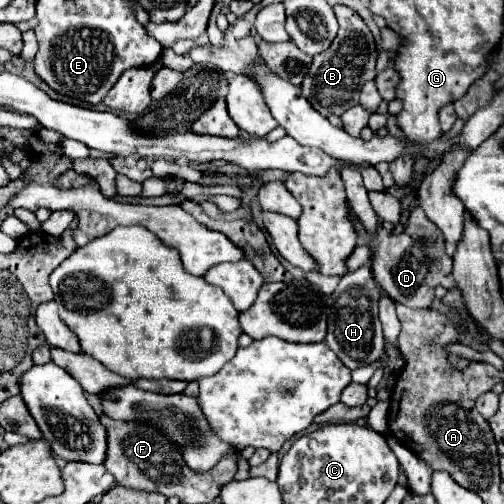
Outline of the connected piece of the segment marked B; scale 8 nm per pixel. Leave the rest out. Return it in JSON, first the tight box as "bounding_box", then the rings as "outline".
{"bounding_box":[302,4,378,116],"outline":[[[344,4],[334,6],[334,12],[338,18],[340,30],[338,30],[336,38],[332,40],[330,48],[314,56],[308,76],[302,82],[302,94],[322,116],[328,116],[328,114],[340,116],[344,110],[356,106],[358,104],[356,94],[360,94],[360,88],[368,80],[374,80],[374,76],[376,76],[374,66],[376,66],[378,52],[376,52],[374,36],[368,30],[366,22],[360,18],[358,12],[352,12],[352,8],[348,8]]]}

